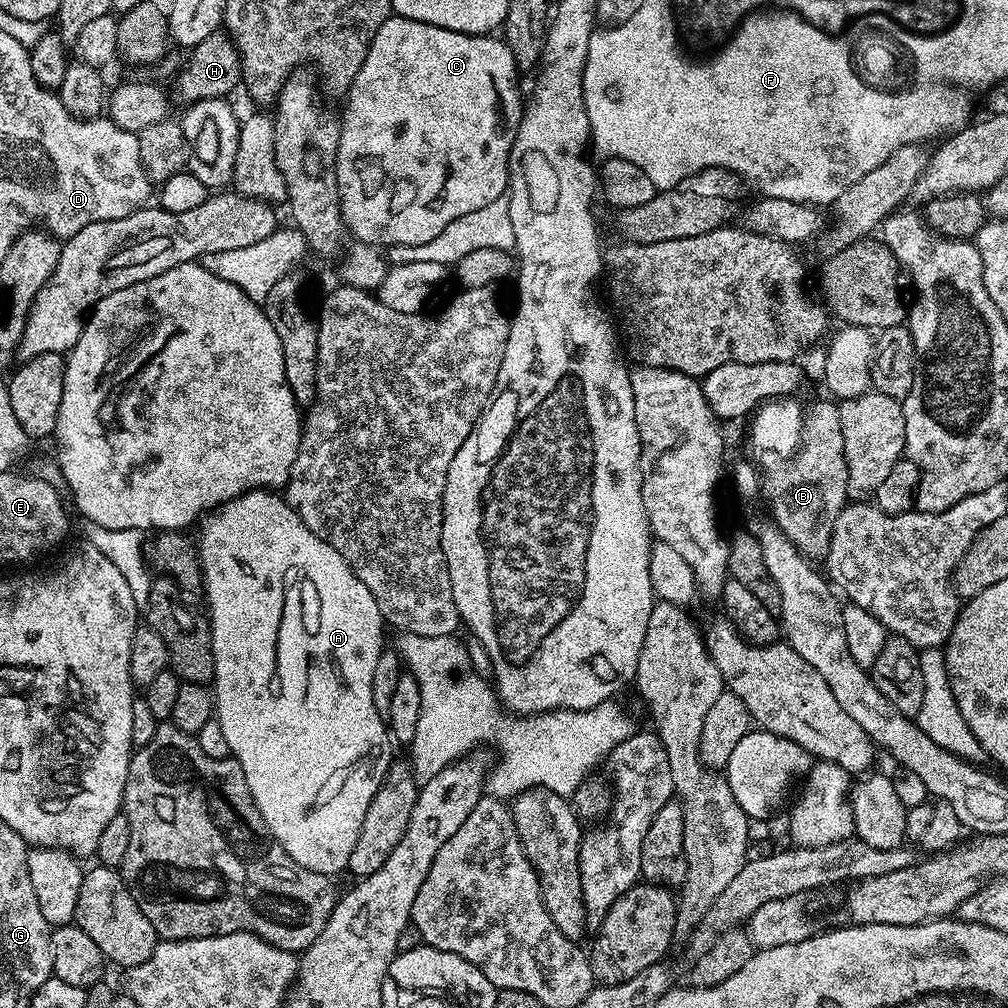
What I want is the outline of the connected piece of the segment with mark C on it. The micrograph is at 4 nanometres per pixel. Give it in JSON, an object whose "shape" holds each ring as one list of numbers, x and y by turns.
{"shape":[[391,15,382,26,378,26,378,34,374,34,374,42,370,42,370,50,366,54,366,62,362,62,362,70,354,78,346,97,344,112,340,116,340,145,336,159,338,174,338,190,340,191,340,209,349,233,363,244,375,246,420,246,433,241,439,233,456,218,471,214,489,206,499,196,508,191,508,163,510,150,514,146,514,138,518,134,520,119,524,117,525,101,520,100,520,84,516,81,518,61,503,39,495,35,471,36,454,30,446,30,442,26,430,26,426,22,414,22,405,16]]}

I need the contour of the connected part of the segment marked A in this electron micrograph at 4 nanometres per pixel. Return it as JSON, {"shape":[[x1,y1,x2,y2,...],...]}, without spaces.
{"shape":[[253,488,219,510,205,515,199,528,198,559,202,569,202,593,208,599,206,616,210,621,216,671,214,718,222,726,222,735,226,737,229,753,242,766,246,782,250,786,250,794,266,826,272,831,272,836,282,846,284,855,306,870,335,877,336,872,343,873,347,869,350,850,354,850,354,842,358,842,358,830,362,830,362,818,366,818,366,810,374,794,378,794,378,786,382,786,388,767,394,759,393,741,387,735,375,740,376,732,383,733,386,728,385,717,374,706,372,693,374,666,378,666,378,658,386,648,385,618,378,610,378,602,374,602,374,594,366,590,366,582,362,582,362,578,354,574,346,558,342,558,342,554,338,554,338,550,330,546,330,542,318,538,318,534,314,534,314,530,310,530,310,526,302,522,302,518,287,499,275,491]]}

